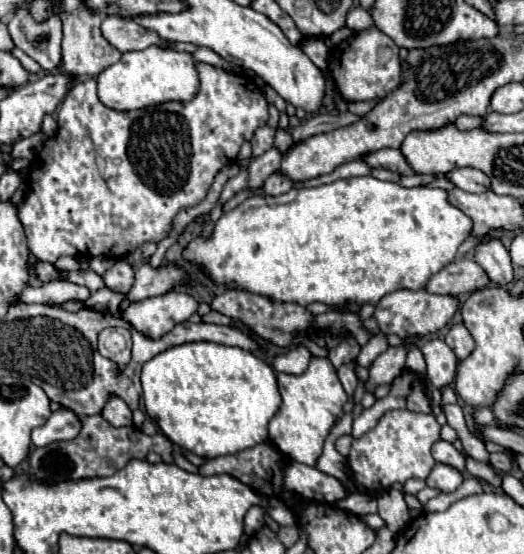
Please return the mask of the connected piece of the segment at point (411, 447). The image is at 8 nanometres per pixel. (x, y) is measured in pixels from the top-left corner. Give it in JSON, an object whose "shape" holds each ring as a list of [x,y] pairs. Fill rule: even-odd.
{"shape":[[[408,409],[388,411],[376,423],[370,433],[352,441],[348,455],[348,465],[352,475],[360,485],[366,487],[370,495],[378,495],[392,483],[404,483],[410,477],[426,479],[436,465],[432,459],[432,445],[440,439],[440,425],[432,413],[414,413]]]}

